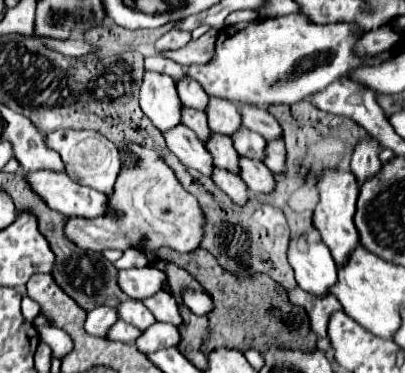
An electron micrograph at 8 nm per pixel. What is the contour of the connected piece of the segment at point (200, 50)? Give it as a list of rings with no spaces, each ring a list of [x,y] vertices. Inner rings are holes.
[[[208,30],[204,36],[186,44],[184,48],[174,50],[174,52],[166,52],[166,58],[172,58],[182,66],[186,66],[186,64],[206,64],[210,60],[210,56],[214,56],[216,34],[218,34],[216,30]]]

